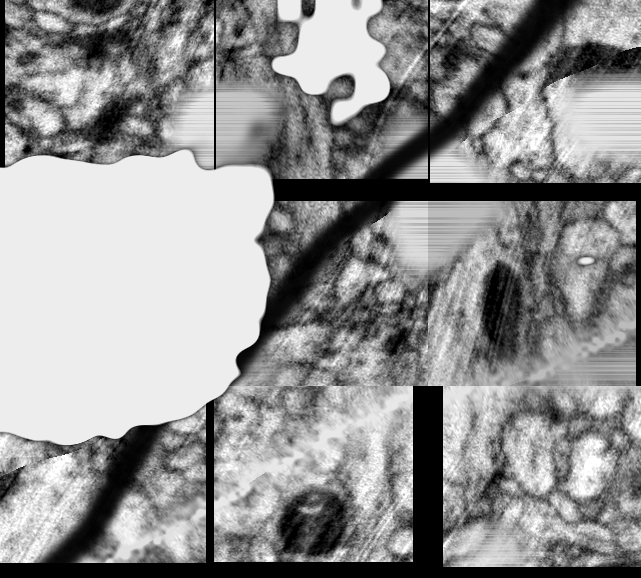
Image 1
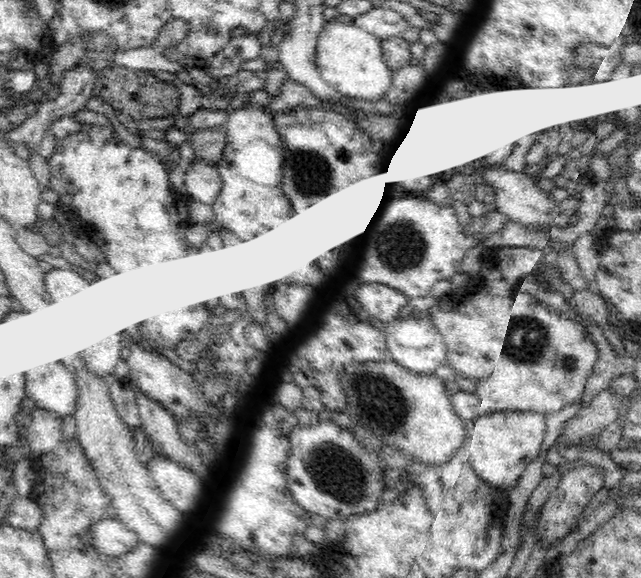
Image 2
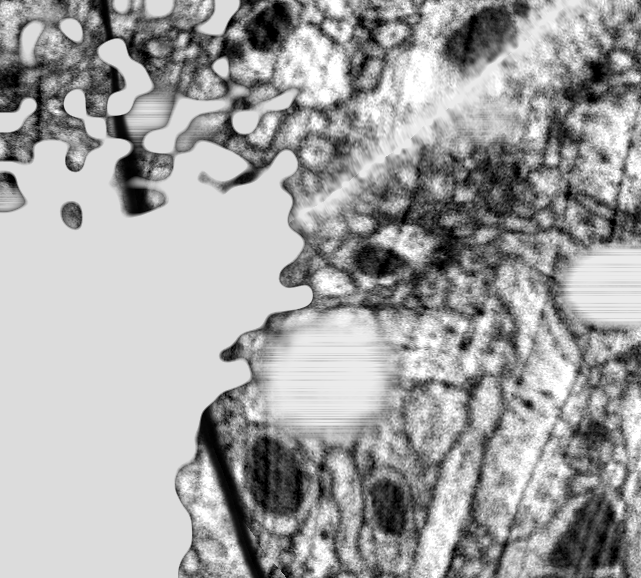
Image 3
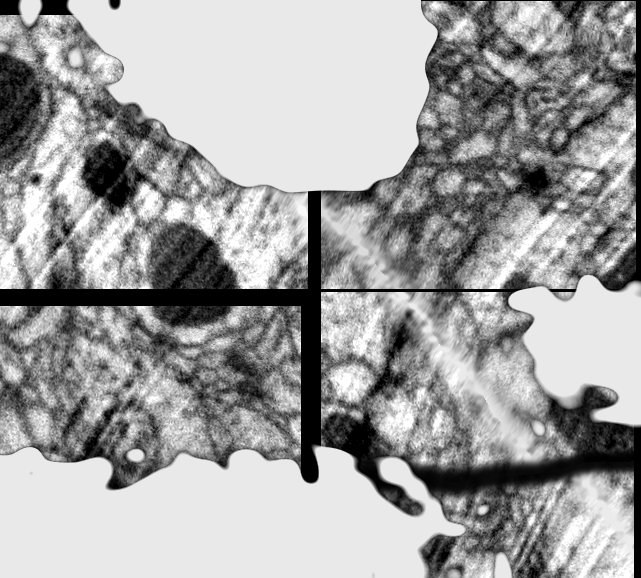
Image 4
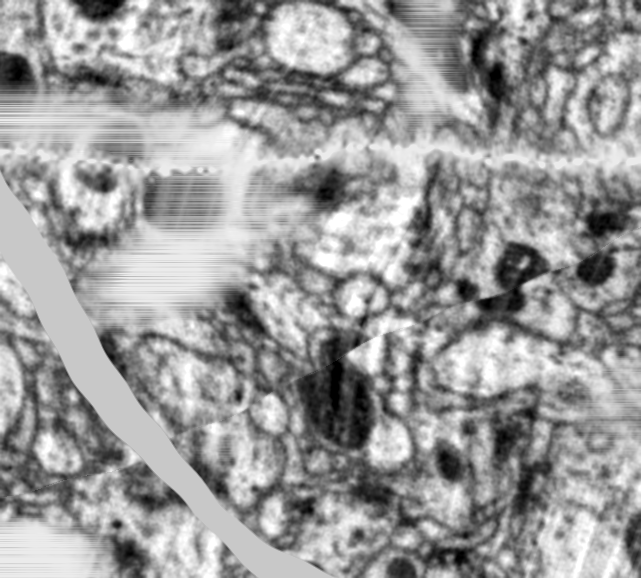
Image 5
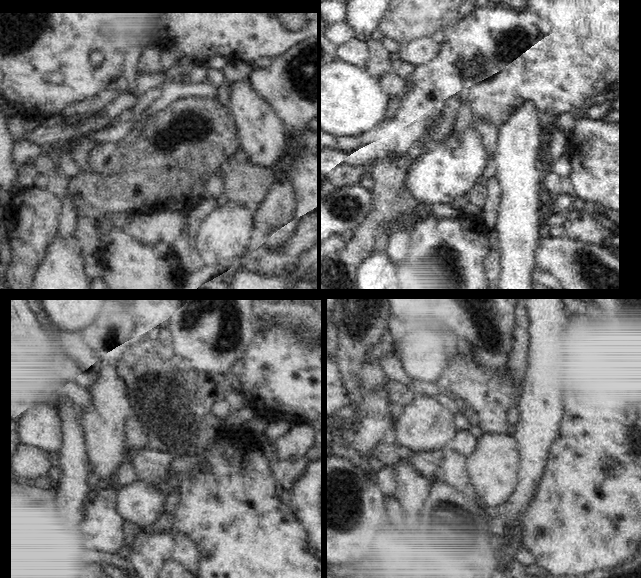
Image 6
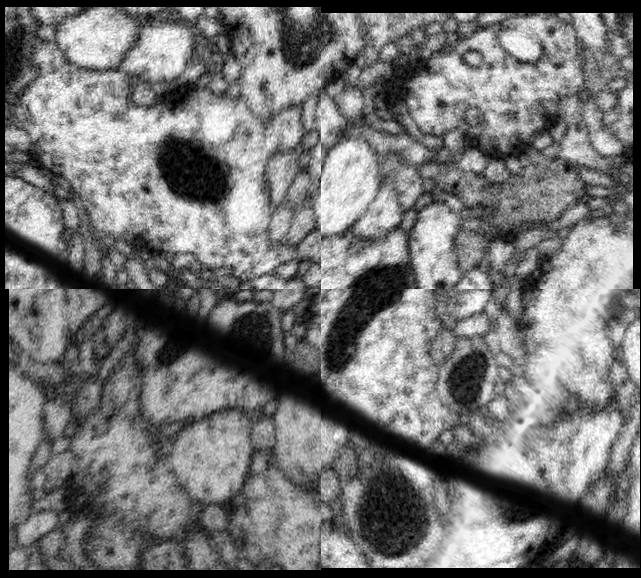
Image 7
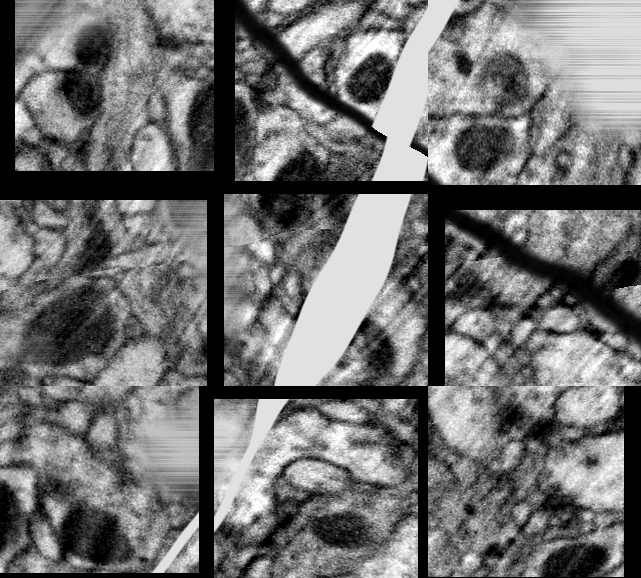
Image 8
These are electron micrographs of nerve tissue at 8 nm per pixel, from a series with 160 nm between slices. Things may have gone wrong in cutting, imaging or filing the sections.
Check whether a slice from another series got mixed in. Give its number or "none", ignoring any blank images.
8

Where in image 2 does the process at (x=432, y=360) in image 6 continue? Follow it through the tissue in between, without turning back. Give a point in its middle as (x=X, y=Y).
(x=414, y=346)

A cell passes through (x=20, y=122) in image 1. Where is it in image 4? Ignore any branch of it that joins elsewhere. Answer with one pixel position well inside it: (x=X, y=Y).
(x=579, y=181)

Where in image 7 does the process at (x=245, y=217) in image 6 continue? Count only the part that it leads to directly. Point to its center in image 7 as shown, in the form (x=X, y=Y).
(x=475, y=288)

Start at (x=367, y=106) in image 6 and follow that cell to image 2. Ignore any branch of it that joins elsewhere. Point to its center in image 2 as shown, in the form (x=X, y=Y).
(x=348, y=58)

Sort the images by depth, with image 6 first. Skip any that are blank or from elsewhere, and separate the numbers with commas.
6, 3, 7, 2, 5, 4, 1

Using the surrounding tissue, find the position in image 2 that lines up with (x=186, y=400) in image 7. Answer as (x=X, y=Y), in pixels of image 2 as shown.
(x=528, y=408)

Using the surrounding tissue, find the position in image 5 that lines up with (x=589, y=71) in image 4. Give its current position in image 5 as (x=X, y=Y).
(x=581, y=16)

